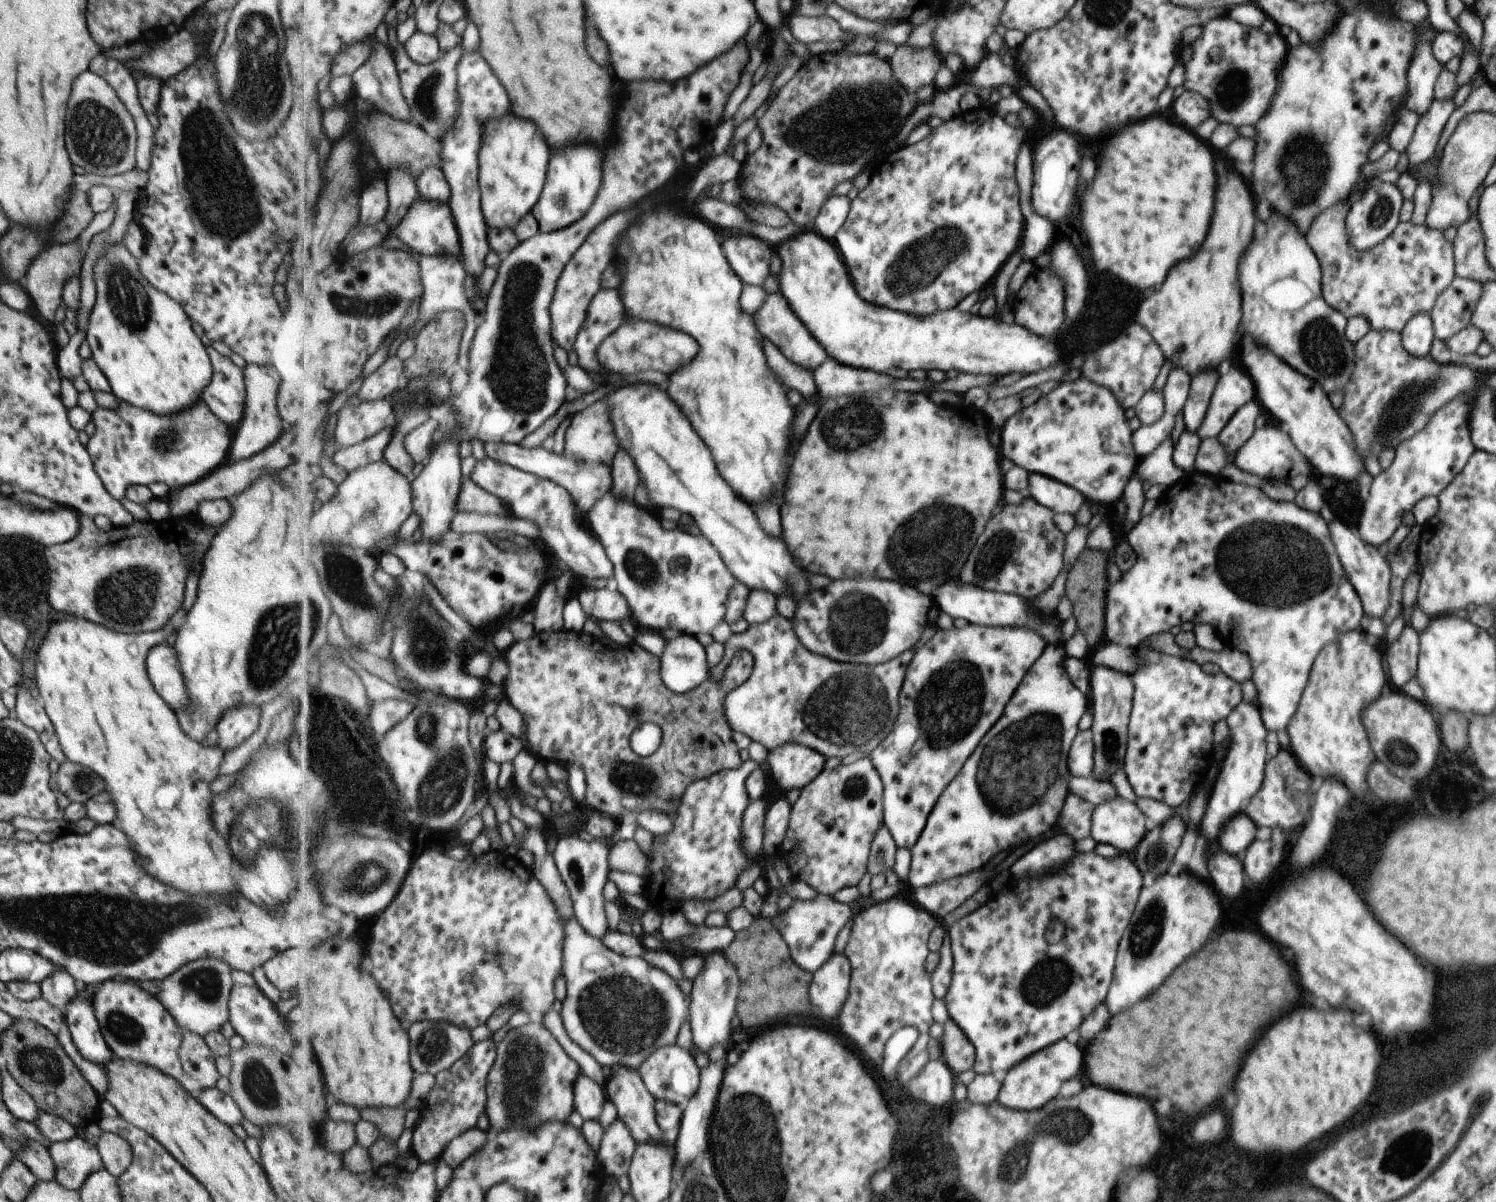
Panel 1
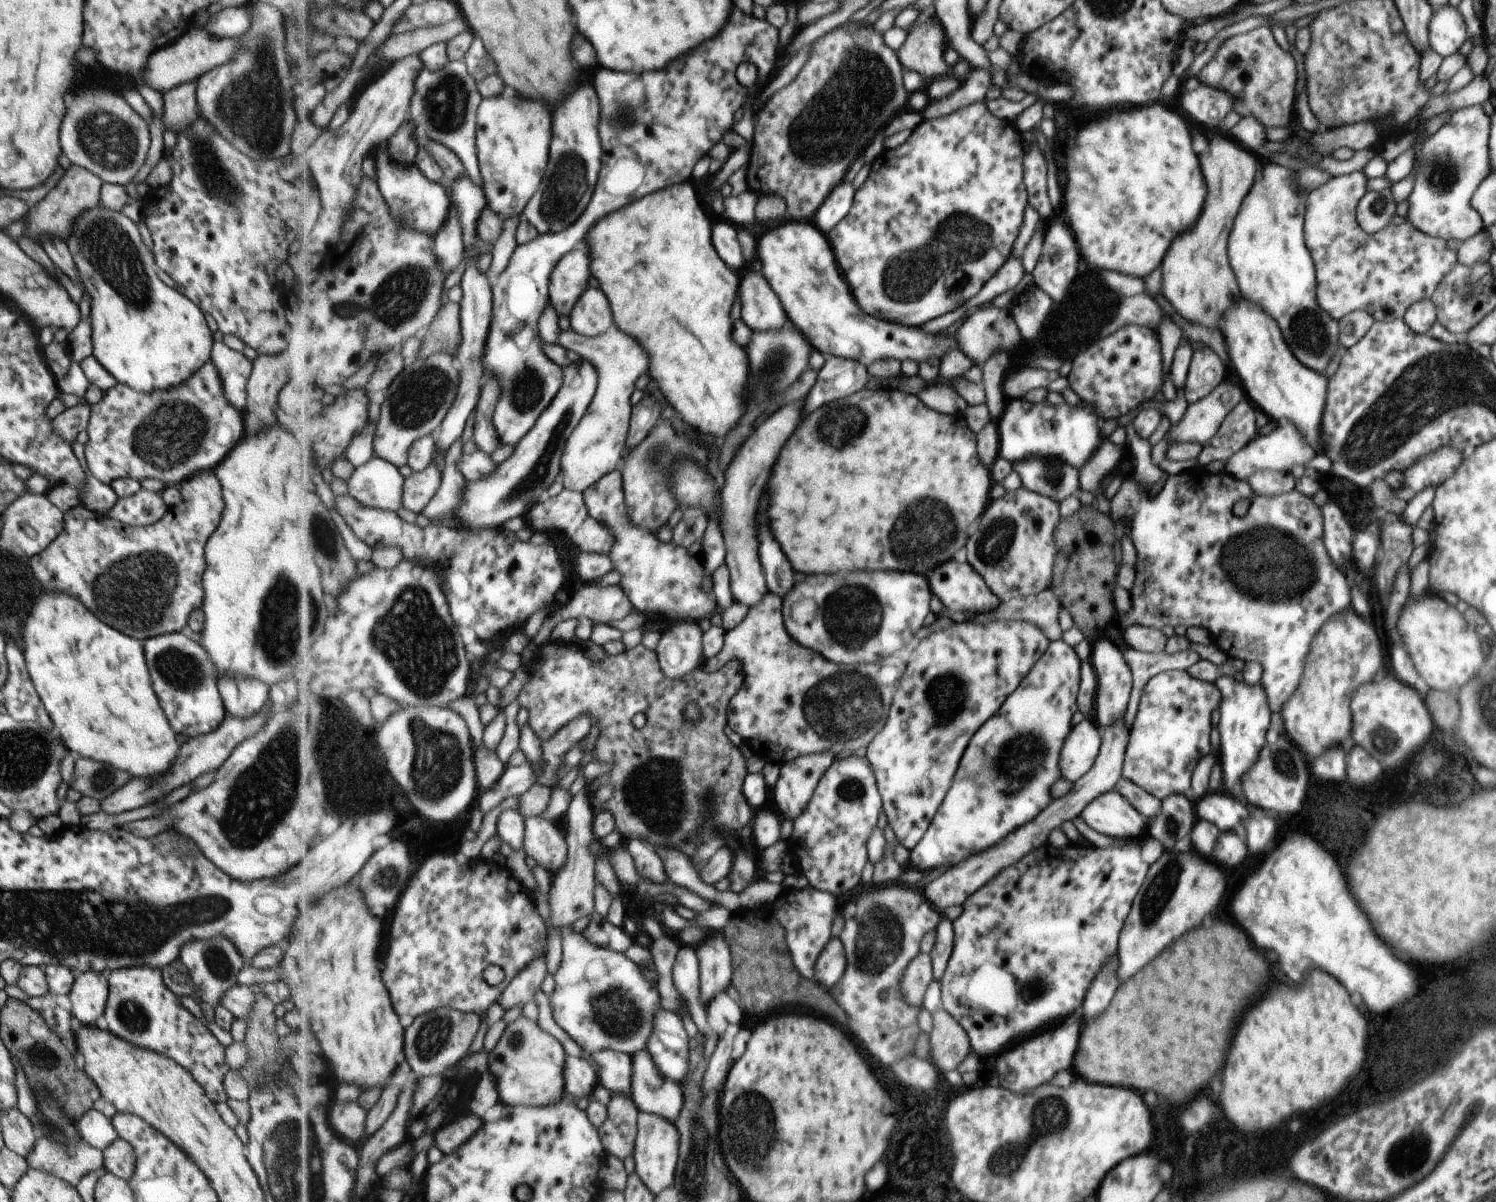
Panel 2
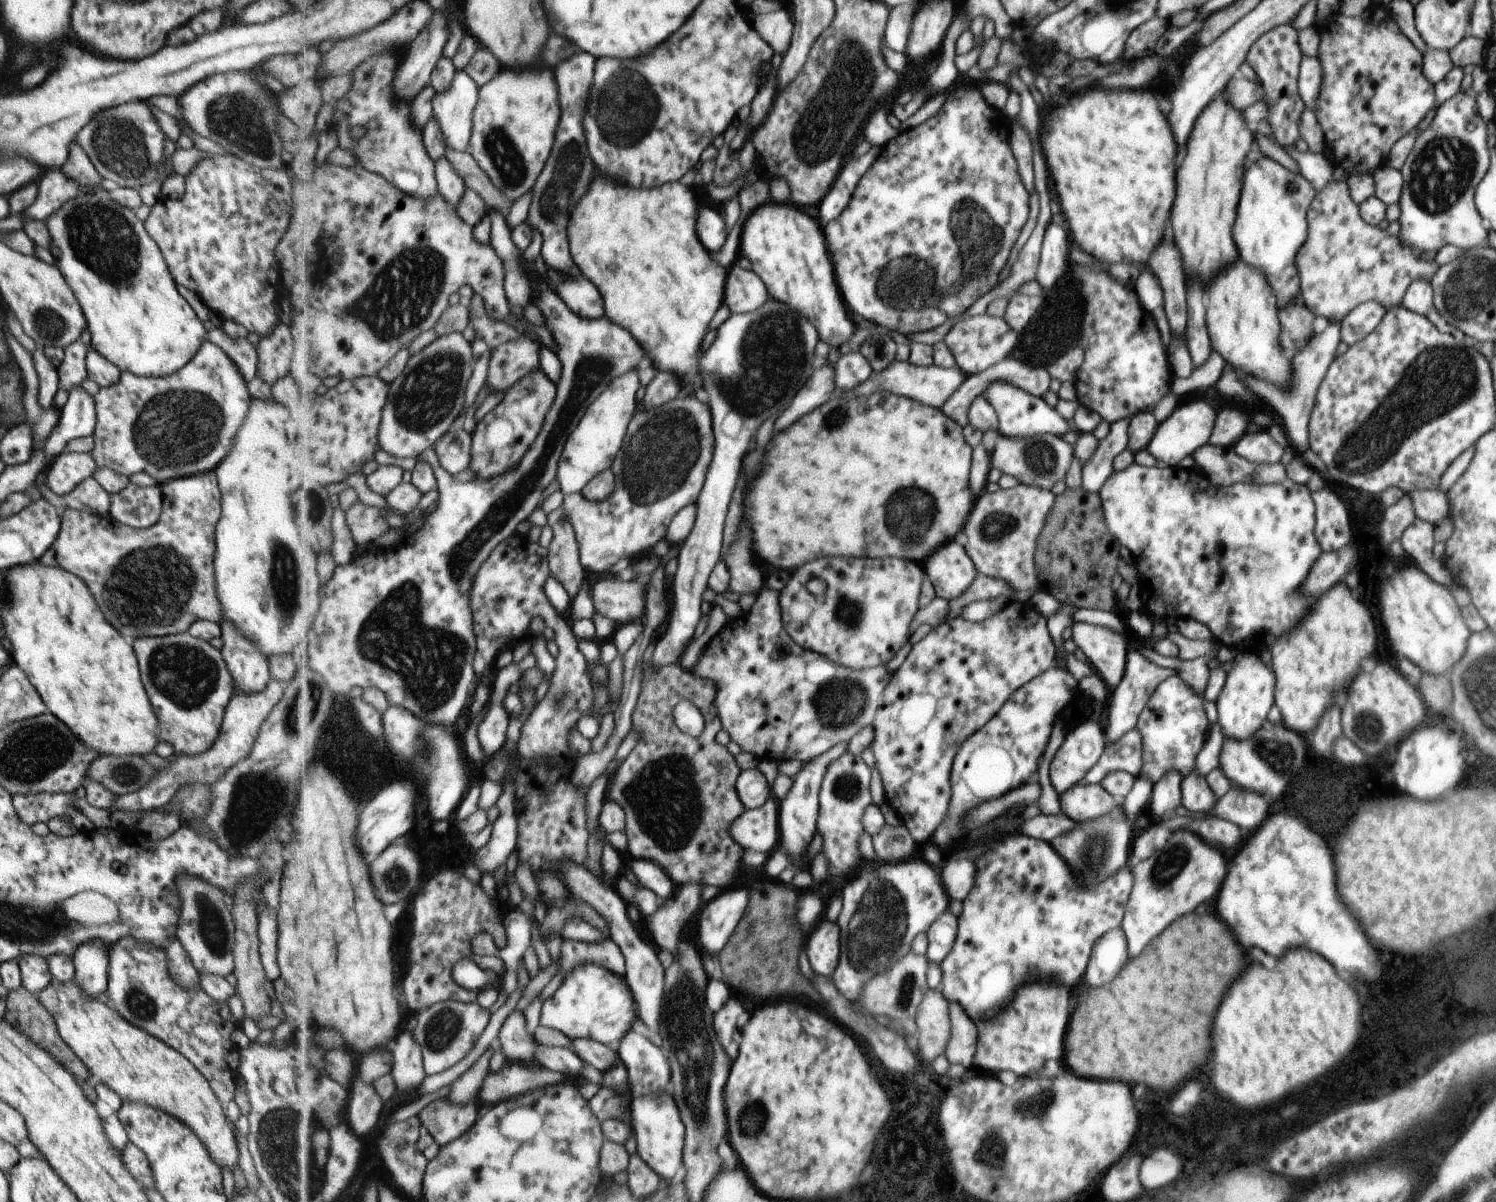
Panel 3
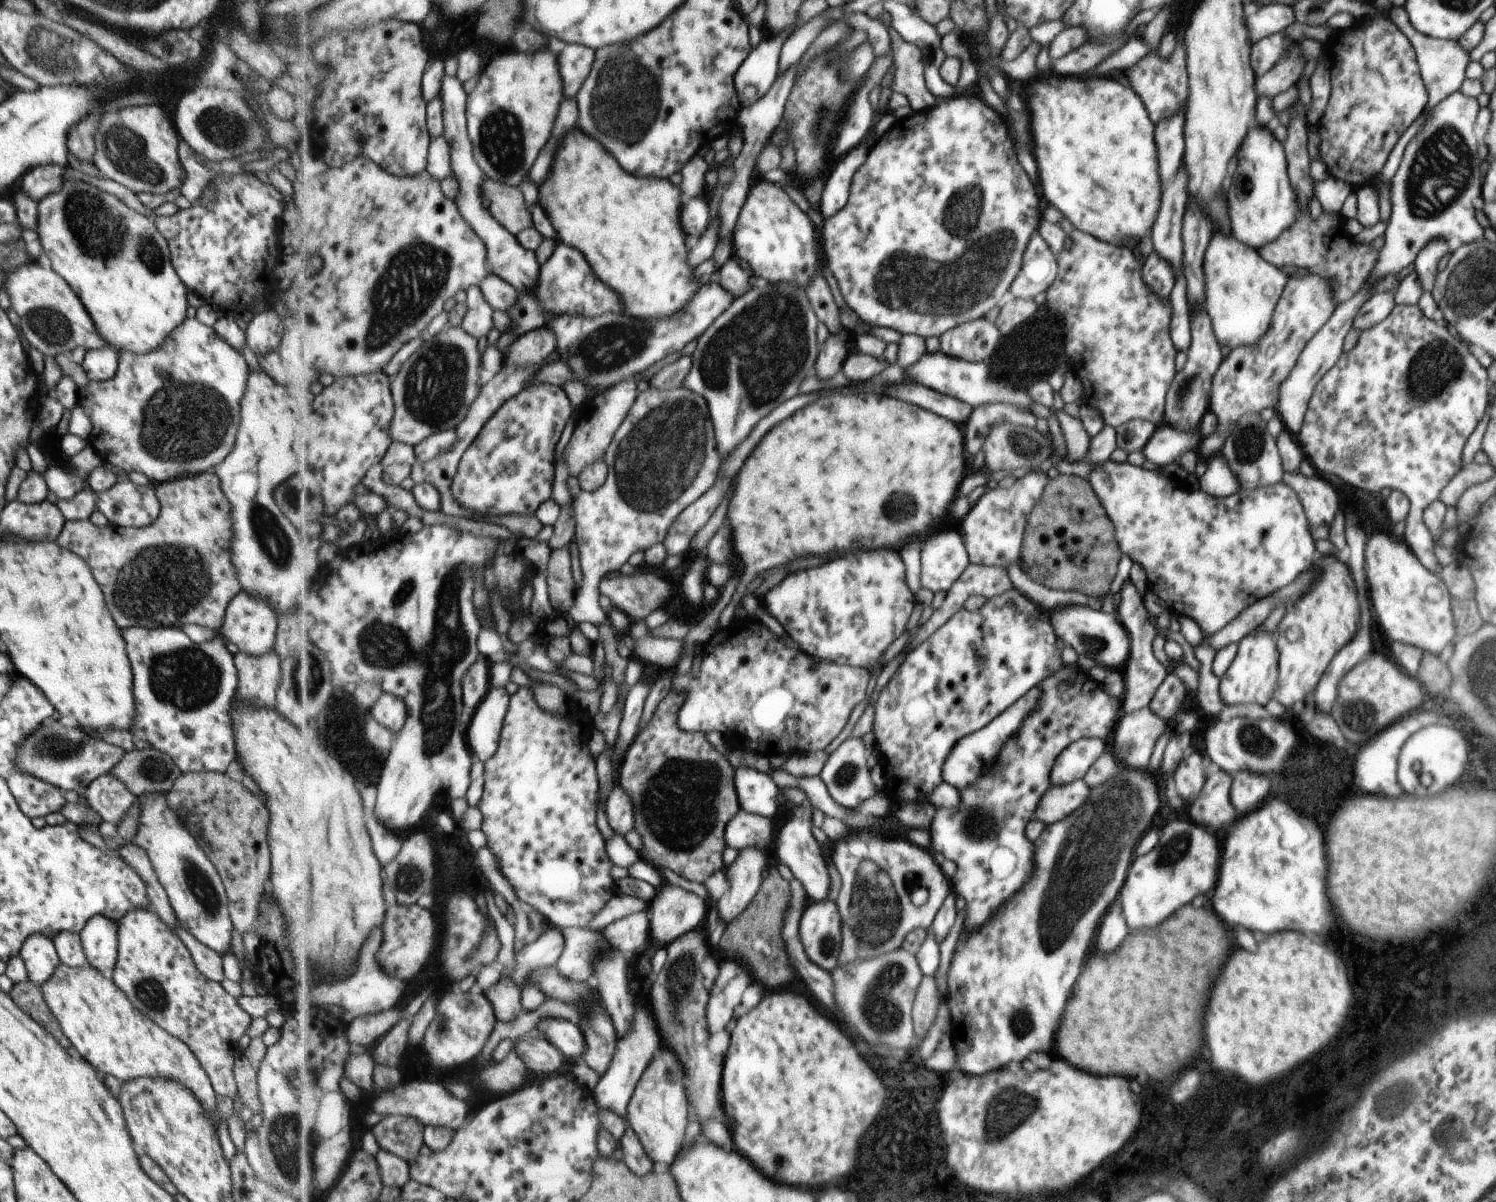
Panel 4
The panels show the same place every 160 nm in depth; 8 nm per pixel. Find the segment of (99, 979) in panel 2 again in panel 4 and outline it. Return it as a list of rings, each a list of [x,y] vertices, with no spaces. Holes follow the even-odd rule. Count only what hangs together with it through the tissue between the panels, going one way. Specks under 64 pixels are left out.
[[[101,913],[93,915],[78,932],[87,965],[100,973],[114,967],[117,954],[117,937],[114,924]]]

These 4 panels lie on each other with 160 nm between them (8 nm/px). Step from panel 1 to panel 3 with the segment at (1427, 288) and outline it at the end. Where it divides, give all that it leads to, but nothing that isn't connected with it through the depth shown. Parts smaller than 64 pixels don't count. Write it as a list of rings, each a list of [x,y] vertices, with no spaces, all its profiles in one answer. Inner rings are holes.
[[[1331,180],[1321,192],[1315,193],[1306,220],[1307,244],[1298,248],[1299,256],[1294,256],[1294,263],[1299,264],[1299,272],[1303,272],[1303,296],[1300,296],[1300,300],[1315,316],[1323,316],[1331,322],[1340,321],[1358,304],[1367,301],[1377,301],[1387,310],[1401,304],[1402,296],[1411,283],[1417,279],[1430,282],[1436,271],[1434,260],[1418,260],[1417,255],[1420,253],[1403,245],[1398,235],[1388,236],[1384,230],[1366,223],[1358,212],[1358,205],[1351,200],[1345,180]]]

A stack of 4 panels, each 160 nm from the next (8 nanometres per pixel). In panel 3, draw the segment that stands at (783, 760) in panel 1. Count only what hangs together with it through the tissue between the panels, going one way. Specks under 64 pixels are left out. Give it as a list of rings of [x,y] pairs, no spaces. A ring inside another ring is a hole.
[[[843,741],[839,744],[836,744],[832,749],[829,749],[827,752],[824,752],[822,755],[815,757],[809,763],[801,769],[801,771],[793,776],[793,784],[787,796],[779,802],[780,805],[780,844],[779,847],[783,848],[786,853],[789,855],[789,858],[792,864],[797,866],[806,866],[806,871],[808,872],[808,866],[810,864],[807,861],[807,852],[809,852],[809,846],[811,842],[815,840],[815,834],[818,832],[818,818],[820,815],[820,790],[822,787],[822,782],[824,776],[826,775],[827,769],[830,767],[830,764],[841,758],[849,748],[849,741]]]

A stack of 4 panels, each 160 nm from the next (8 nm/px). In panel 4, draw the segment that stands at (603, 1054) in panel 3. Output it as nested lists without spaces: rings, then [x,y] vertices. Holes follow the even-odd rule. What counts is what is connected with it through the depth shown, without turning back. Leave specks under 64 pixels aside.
[[[549,1017],[538,1022],[537,1028],[558,1048],[563,1055],[572,1060],[581,1058],[586,1049],[586,1038],[582,1028],[573,1021]]]

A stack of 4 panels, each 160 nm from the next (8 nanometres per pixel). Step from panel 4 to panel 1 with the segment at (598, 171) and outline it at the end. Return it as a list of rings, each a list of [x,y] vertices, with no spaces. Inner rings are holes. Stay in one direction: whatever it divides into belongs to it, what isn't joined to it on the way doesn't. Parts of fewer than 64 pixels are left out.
[[[653,210],[625,232],[625,240],[621,238],[617,252],[621,256],[619,272],[623,278],[619,292],[627,316],[671,326],[695,336],[699,342],[699,356],[671,376],[667,392],[675,398],[679,408],[687,412],[687,418],[695,424],[699,436],[711,444],[711,452],[715,452],[715,462],[719,464],[723,478],[739,492],[739,496],[751,500],[751,504],[757,504],[773,492],[783,492],[795,410],[789,404],[785,386],[769,368],[753,316],[741,310],[739,292],[743,292],[743,282],[723,254],[717,232],[691,212]]]

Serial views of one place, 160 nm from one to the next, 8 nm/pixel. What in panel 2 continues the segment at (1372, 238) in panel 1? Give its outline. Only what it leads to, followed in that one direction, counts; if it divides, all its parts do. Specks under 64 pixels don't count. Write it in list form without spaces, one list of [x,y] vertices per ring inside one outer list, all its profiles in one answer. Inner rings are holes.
[[[1390,188],[1367,191],[1358,200],[1356,220],[1367,233],[1381,231],[1393,216],[1395,206]]]

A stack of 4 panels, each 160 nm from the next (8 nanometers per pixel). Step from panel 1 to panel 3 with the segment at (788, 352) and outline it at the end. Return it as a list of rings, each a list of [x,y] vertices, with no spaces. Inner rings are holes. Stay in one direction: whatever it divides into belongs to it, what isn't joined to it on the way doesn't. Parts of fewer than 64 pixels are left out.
[[[737,264],[728,272],[725,303],[731,313],[753,312],[763,306],[769,291],[762,277],[753,269],[745,270]]]

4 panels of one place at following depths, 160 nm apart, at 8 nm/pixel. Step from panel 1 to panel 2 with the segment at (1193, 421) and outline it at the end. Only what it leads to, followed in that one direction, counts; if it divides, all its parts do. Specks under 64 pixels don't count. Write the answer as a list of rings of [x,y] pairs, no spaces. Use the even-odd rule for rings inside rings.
[[[1207,346],[1193,350],[1184,382],[1184,397],[1188,404],[1209,394],[1223,380],[1223,372],[1221,360]]]

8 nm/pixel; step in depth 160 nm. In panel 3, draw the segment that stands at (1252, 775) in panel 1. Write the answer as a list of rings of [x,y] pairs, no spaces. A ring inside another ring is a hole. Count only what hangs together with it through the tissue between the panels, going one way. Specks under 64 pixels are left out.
[[[1257,649],[1243,650],[1237,652],[1230,662],[1231,668],[1226,672],[1223,686],[1214,700],[1216,721],[1221,727],[1223,738],[1239,740],[1251,737],[1273,704],[1274,672],[1261,661],[1259,653]]]

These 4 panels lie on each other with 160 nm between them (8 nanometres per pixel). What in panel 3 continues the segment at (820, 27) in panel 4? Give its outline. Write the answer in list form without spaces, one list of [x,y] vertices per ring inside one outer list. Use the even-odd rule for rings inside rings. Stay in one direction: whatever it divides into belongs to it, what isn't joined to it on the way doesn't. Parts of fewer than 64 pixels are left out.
[[[779,9],[758,14],[753,20],[757,32],[774,48],[782,58],[789,52],[793,37],[793,18],[787,10]]]

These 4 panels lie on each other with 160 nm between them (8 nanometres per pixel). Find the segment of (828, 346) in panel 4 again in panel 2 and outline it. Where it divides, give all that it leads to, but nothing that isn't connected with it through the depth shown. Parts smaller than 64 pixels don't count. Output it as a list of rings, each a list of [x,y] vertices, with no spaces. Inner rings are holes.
[[[791,402],[787,406],[783,406],[775,416],[771,416],[761,428],[757,428],[751,438],[745,442],[745,446],[741,448],[741,452],[737,454],[737,458],[733,460],[733,464],[727,468],[725,476],[727,476],[727,484],[723,488],[723,538],[727,544],[727,566],[731,570],[731,578],[733,578],[733,596],[738,602],[745,605],[749,610],[751,606],[759,604],[763,600],[763,596],[769,592],[767,582],[765,582],[765,574],[763,574],[763,566],[759,562],[759,530],[757,530],[757,506],[761,500],[761,494],[765,490],[765,484],[769,482],[771,470],[783,450],[783,446],[787,444],[787,440],[793,436],[793,432],[797,430],[801,418],[803,418],[803,410],[805,410],[805,402]]]

